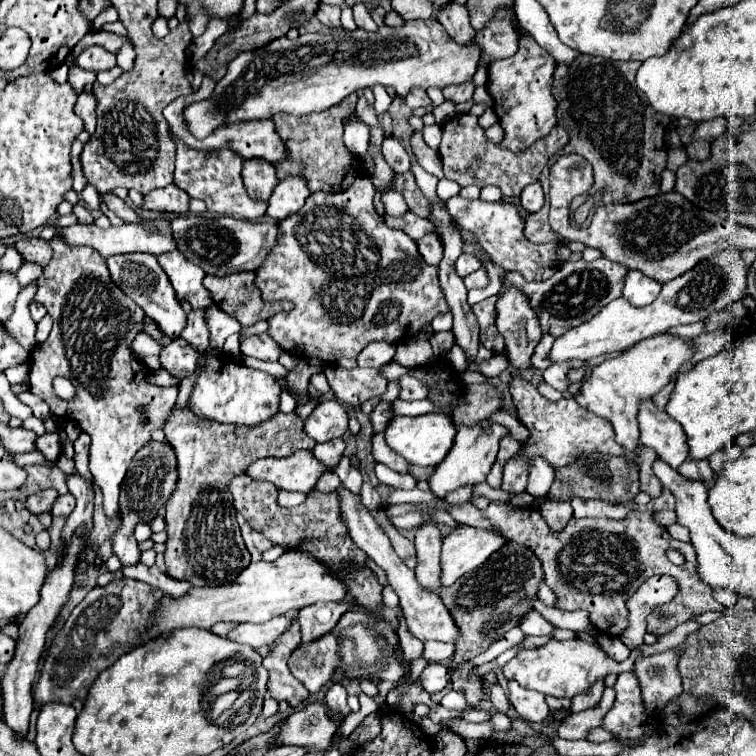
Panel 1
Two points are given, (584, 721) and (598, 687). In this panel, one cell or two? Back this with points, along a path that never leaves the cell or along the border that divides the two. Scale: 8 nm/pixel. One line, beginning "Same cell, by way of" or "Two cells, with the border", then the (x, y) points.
Two cells, with the border (569, 712), (579, 713), (580, 711), (585, 711), (586, 709), (591, 709), (592, 707), (595, 707), (601, 701), (605, 687)

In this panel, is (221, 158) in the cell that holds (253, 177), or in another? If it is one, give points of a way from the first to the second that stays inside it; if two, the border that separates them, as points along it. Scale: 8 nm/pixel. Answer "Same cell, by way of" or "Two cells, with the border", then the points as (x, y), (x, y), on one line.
Two cells, with the border (243, 159), (242, 179), (247, 194), (250, 197), (253, 197), (254, 199), (259, 199), (268, 202)

